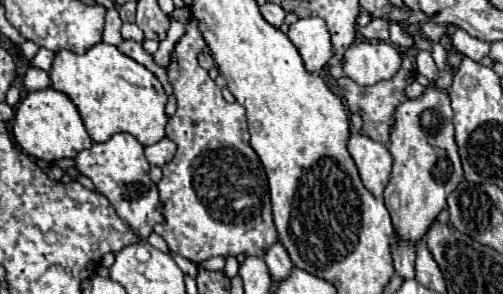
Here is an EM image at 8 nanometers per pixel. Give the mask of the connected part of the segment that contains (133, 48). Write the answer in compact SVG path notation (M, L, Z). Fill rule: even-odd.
M122 42L122 46L120 46L120 52L122 54L126 54L126 56L130 56L132 60L136 60L136 62L140 62L142 66L146 66L160 82L162 82L162 86L164 86L164 90L166 90L166 94L170 96L172 94L172 86L170 86L170 82L168 82L168 78L166 78L166 70L164 68L160 68L154 60L152 60L152 56L142 48L142 44L140 42Z

